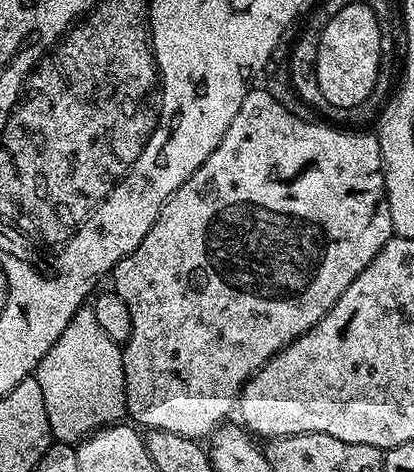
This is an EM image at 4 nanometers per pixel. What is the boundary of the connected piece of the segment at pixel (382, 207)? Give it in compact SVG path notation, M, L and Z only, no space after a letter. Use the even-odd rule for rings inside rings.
M251 88L247 90L244 96L244 104L240 104L240 112L236 112L236 120L232 120L228 132L224 132L224 140L220 140L220 144L216 144L216 152L212 152L212 156L208 156L208 160L204 160L204 164L200 164L200 168L196 168L196 172L192 172L192 176L188 176L188 180L184 180L184 184L180 184L180 188L176 188L176 192L172 192L172 196L166 201L164 208L160 208L160 216L156 216L156 224L152 224L152 228L148 228L148 236L144 236L144 240L140 240L138 247L128 256L124 256L124 260L120 260L114 265L112 271L112 279L114 278L112 289L118 293L120 300L124 300L124 304L128 304L128 312L132 315L132 336L122 346L124 384L126 385L126 413L131 419L135 418L133 421L139 427L144 426L142 428L145 428L147 431L163 430L164 432L172 432L178 436L195 440L202 440L213 434L219 426L229 419L226 418L229 414L233 415L235 413L238 404L238 394L242 391L243 384L273 354L278 354L289 342L293 342L295 338L311 330L330 311L332 304L336 304L336 300L340 300L340 296L344 296L344 288L348 288L348 284L352 284L352 280L356 280L356 276L360 276L360 272L364 272L364 268L368 268L368 264L376 256L376 252L380 252L380 248L384 248L384 244L388 244L388 240L395 237L392 216L388 208L388 200L386 199L386 181L382 171L382 157L380 156L378 135L374 132L370 132L370 134L360 133L364 132L359 132L354 128L339 128L337 125L327 124L322 120L305 122L300 120L300 116L292 116L292 112L288 112L288 108L284 108L284 104L277 102L264 88L258 88L258 90L257 88Z

